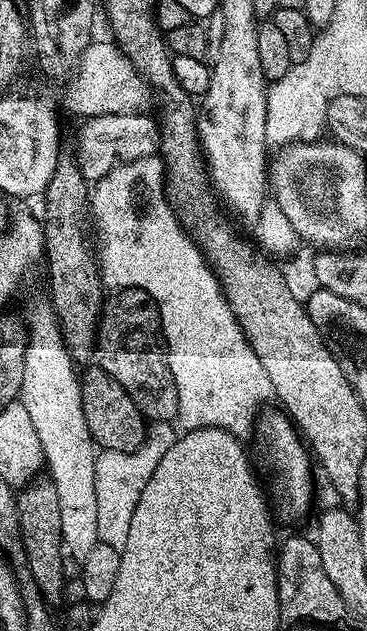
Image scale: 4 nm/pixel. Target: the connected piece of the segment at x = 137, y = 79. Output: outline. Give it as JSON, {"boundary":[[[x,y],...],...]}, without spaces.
{"boundary":[[[93,38],[77,60],[74,75],[65,88],[65,104],[80,118],[107,114],[141,114],[149,104],[150,84],[137,73],[116,43]]]}

